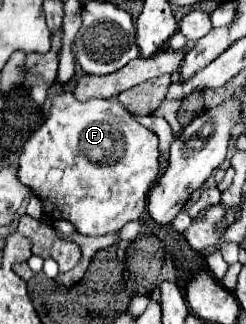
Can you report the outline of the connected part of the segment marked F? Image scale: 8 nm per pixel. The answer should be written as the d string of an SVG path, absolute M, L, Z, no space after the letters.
M59 91L57 95L53 95L53 107L51 107L51 115L49 119L29 137L29 141L23 145L23 151L19 155L19 181L23 185L27 185L29 189L33 189L33 193L41 199L45 213L51 219L65 219L69 223L75 225L77 231L93 231L93 235L109 235L109 233L117 233L127 221L137 221L141 217L141 213L147 207L147 193L149 189L155 185L157 177L159 177L159 149L157 149L157 135L153 131L149 131L147 127L139 125L133 115L119 105L119 101L115 97L111 99L89 99L89 101L77 101L73 93L69 91Z

